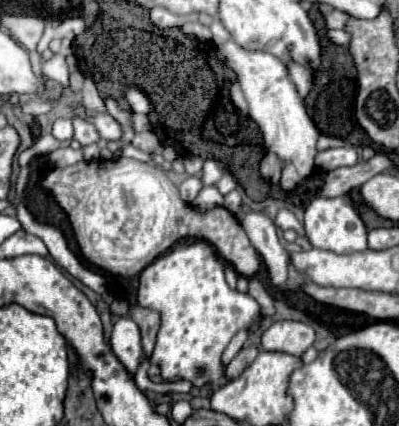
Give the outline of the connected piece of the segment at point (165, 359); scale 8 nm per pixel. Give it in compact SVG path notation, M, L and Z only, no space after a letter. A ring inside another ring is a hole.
M187 239L143 269L137 301L141 307L161 313L161 329L151 361L161 367L161 377L165 381L181 377L191 381L193 387L211 385L213 389L219 389L227 385L221 361L225 347L241 329L251 333L259 329L257 301L247 293L231 291L227 287L223 261L205 241ZM201 367L205 369L205 375L199 375Z

